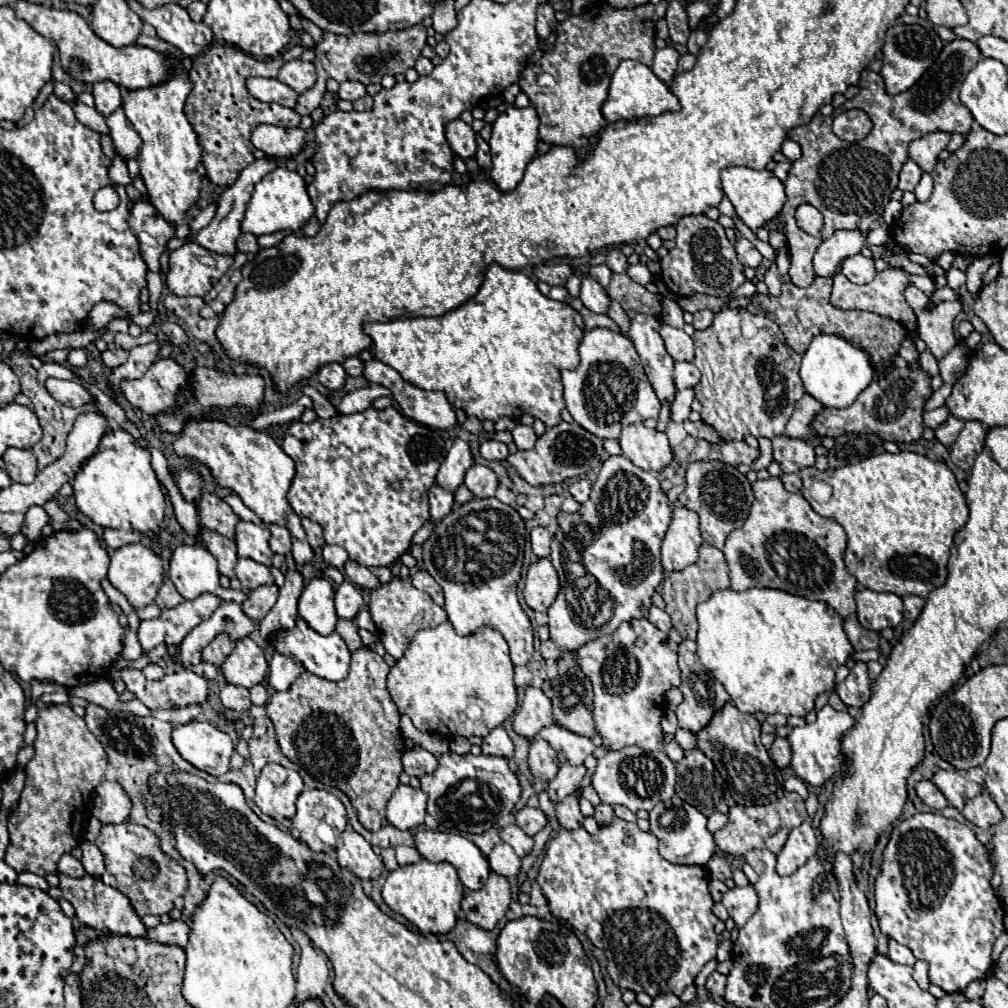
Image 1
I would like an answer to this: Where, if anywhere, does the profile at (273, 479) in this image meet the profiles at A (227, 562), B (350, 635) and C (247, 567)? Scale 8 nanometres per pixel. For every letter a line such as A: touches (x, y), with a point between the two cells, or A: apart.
A: apart
B: apart
C: apart

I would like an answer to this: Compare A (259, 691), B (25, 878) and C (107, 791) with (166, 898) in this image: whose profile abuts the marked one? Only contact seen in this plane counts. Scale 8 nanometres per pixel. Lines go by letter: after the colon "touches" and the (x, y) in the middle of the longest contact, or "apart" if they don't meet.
A: apart
B: apart
C: touches (115, 823)

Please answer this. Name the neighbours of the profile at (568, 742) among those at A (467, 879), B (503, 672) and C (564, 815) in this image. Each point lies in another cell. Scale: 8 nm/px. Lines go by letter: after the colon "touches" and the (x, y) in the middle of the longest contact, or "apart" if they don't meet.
A: apart
B: apart
C: apart

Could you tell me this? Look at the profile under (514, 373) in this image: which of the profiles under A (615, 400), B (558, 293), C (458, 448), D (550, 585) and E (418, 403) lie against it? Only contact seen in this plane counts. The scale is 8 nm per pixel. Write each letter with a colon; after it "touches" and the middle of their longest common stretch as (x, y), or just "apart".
A: touches (570, 369)
B: touches (548, 296)
C: apart
D: apart
E: touches (413, 384)

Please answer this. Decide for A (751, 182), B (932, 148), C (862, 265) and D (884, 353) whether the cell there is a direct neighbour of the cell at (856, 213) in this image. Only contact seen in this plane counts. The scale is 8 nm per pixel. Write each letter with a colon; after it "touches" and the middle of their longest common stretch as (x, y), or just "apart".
A: touches (781, 207)
B: touches (923, 136)
C: apart
D: touches (800, 286)

